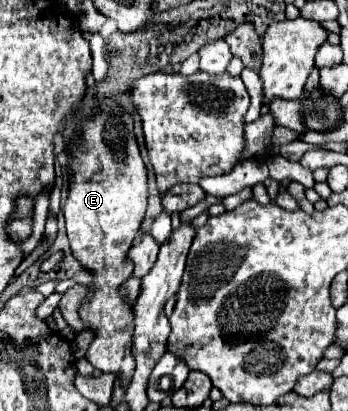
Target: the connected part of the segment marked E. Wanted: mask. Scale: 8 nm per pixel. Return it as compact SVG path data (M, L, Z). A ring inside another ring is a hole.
M126 100L118 102L106 102L98 108L96 116L88 120L82 128L82 138L72 144L74 158L72 158L72 174L70 174L70 196L64 204L64 216L66 216L66 232L68 240L72 246L72 254L76 260L86 266L94 274L94 282L90 284L94 296L84 302L80 308L80 318L88 324L88 328L96 330L96 338L86 350L86 360L102 370L102 372L112 372L112 374L122 374L122 384L126 386L132 372L134 372L134 358L130 352L130 342L132 342L132 308L118 296L118 288L122 282L128 280L132 274L132 264L124 264L126 254L138 234L140 222L146 212L146 168L138 152L136 138L132 134L132 124L134 124L134 110Z

